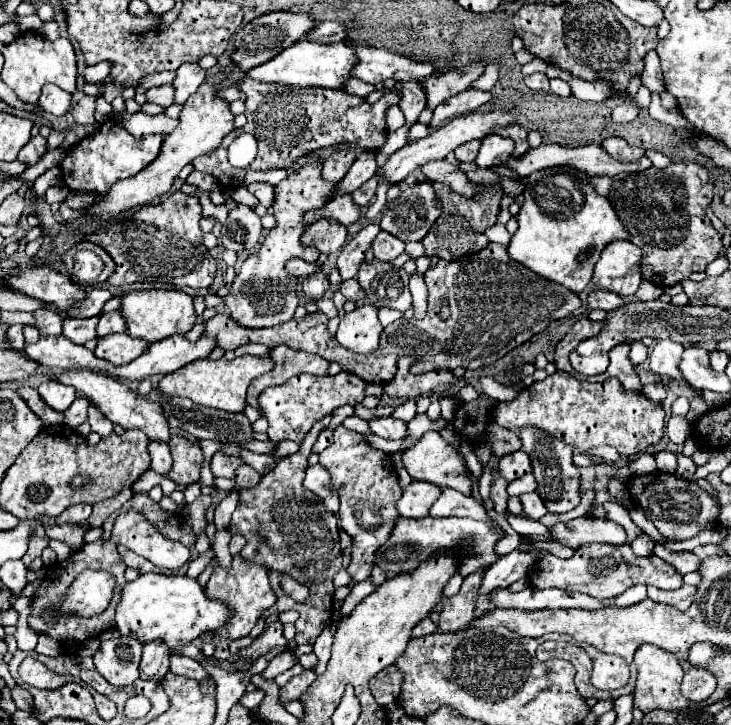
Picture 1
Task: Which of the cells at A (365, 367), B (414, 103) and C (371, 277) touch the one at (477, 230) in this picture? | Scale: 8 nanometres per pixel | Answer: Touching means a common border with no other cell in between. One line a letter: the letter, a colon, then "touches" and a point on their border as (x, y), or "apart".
A: touches (465, 255)
B: apart
C: apart

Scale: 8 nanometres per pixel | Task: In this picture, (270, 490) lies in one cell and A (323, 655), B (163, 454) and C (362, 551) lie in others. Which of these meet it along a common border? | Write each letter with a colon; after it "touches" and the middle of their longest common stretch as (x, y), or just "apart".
A: touches (321, 632)
B: apart
C: touches (337, 520)

